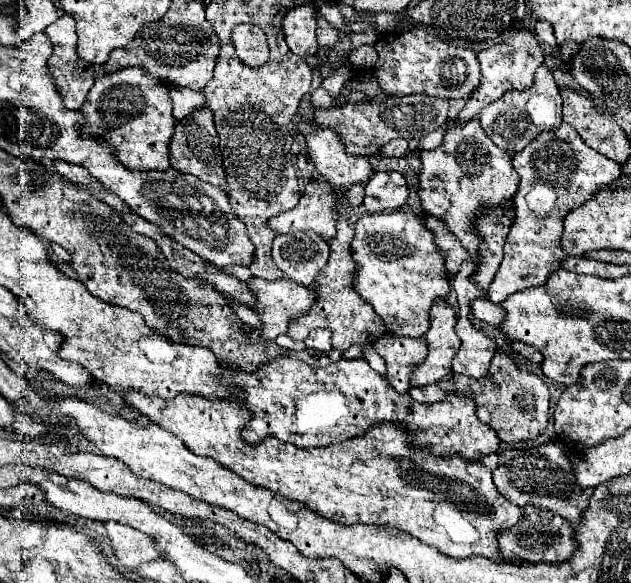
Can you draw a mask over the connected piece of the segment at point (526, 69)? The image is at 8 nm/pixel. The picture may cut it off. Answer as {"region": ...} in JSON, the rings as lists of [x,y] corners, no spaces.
{"region":[[[518,34],[506,44],[496,44],[496,46],[490,46],[486,50],[482,50],[478,54],[478,62],[480,62],[480,70],[482,70],[482,82],[480,82],[478,90],[474,90],[472,98],[468,100],[468,104],[458,114],[458,118],[462,122],[476,118],[484,106],[488,106],[490,102],[498,100],[504,92],[530,88],[532,82],[534,82],[536,70],[544,62],[544,52],[542,52],[542,46],[538,44],[534,34]]]}

